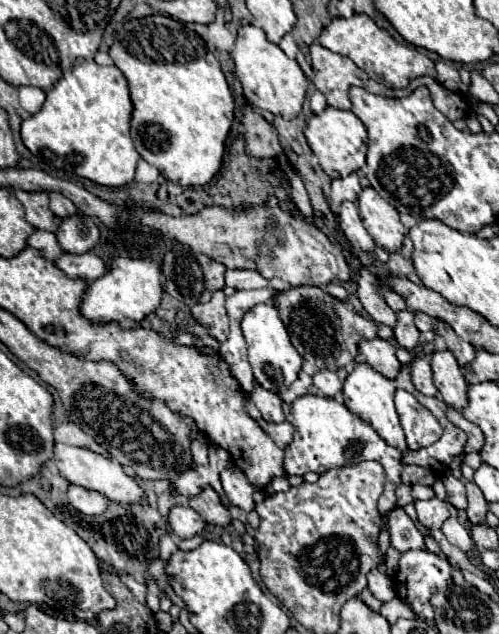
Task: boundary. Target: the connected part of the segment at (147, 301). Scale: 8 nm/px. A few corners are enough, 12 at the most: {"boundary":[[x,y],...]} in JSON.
{"boundary":[[117,258],[87,284],[91,324],[141,322],[161,302],[161,270]]}

